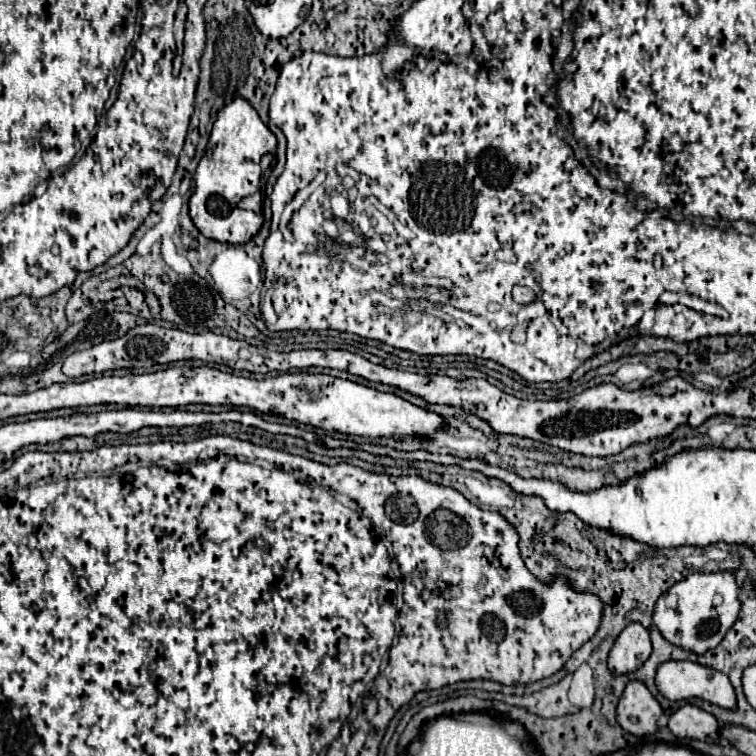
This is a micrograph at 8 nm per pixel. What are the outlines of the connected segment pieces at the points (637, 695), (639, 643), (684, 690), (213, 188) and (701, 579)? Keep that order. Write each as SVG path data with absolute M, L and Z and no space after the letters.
M628 682L620 702L618 702L618 724L634 736L650 736L658 732L658 718L662 716L662 706L650 694L650 690L638 682Z
M634 622L628 624L620 636L616 638L610 656L608 656L608 668L612 674L630 674L638 670L650 656L652 644L650 644L650 634L648 630Z
M674 660L664 662L658 668L658 674L656 674L656 686L668 700L702 698L706 702L712 702L712 704L720 706L720 708L736 710L736 694L734 694L734 688L732 688L730 680L726 678L726 674L720 674L718 670L700 666L696 662L674 662Z
M236 98L226 104L218 112L206 154L196 168L194 192L188 202L190 216L206 238L224 244L246 244L258 234L264 216L252 210L242 210L238 204L242 198L264 188L266 172L260 166L260 158L264 154L276 154L276 136L260 120L252 104L244 98Z
M694 572L658 598L652 622L670 644L694 654L704 654L722 642L726 632L736 622L738 612L738 582L732 572Z

